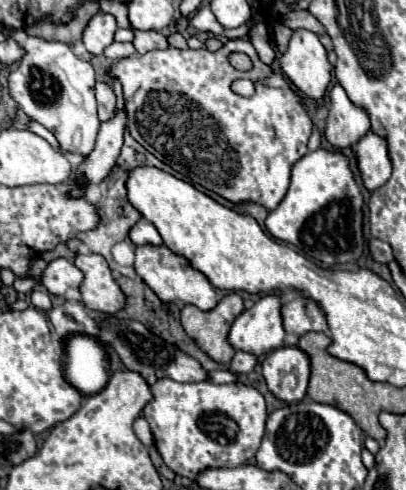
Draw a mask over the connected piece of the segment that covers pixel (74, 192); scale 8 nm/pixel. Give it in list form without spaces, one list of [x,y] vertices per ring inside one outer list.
[[[121,110],[121,112],[115,112],[113,120],[107,120],[101,124],[95,150],[87,158],[83,158],[71,172],[69,184],[73,188],[67,192],[71,198],[83,198],[89,186],[99,184],[113,170],[123,146],[125,120],[127,120],[125,110]]]

